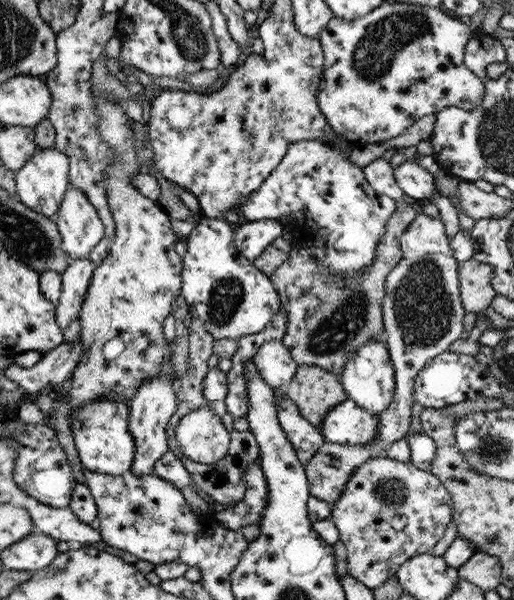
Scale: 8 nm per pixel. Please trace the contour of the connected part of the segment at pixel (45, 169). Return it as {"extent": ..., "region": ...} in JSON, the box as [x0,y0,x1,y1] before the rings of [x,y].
{"extent":[16,146,70,218],"region":[[[54,146],[39,148],[36,153],[25,162],[25,165],[16,172],[16,191],[18,199],[30,210],[54,218],[57,210],[65,198],[65,191],[70,186],[68,179],[70,164],[67,156]]]}

